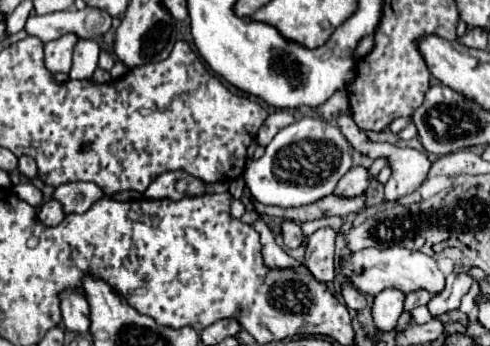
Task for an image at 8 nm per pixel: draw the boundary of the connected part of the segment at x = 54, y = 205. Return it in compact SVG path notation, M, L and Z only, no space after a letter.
M55 199L47 201L47 203L41 207L41 211L39 211L39 221L45 223L45 225L49 225L49 227L59 225L59 223L63 221L63 217L65 217L65 213L63 213L63 209L61 209L61 203L55 201Z

